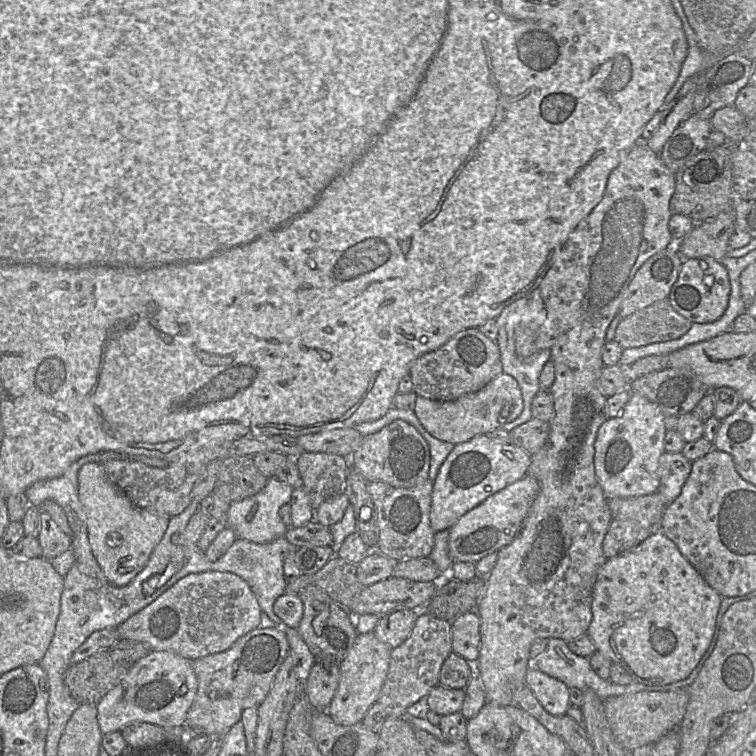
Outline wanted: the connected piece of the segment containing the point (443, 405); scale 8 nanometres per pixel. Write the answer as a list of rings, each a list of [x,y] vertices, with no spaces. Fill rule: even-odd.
[[[501,373],[482,389],[452,401],[436,401],[417,396],[414,412],[435,438],[458,444],[514,421],[520,416],[523,408],[523,394],[519,383],[513,376]]]

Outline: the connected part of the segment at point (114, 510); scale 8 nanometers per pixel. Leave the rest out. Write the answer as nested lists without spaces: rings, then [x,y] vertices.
[[[102,463],[84,464],[78,472],[77,481],[92,552],[111,584],[126,585],[147,564],[167,528],[169,518],[135,506],[108,478]]]

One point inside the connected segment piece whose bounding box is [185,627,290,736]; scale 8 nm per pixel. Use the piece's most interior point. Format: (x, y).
(241, 676)

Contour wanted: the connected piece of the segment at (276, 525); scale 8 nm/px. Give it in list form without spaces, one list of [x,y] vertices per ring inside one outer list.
[[[276,476],[268,478],[265,487],[258,493],[240,501],[230,503],[227,511],[227,526],[234,530],[237,538],[256,543],[267,543],[285,537],[289,526],[285,525],[278,515],[280,506],[291,501],[293,487]]]

